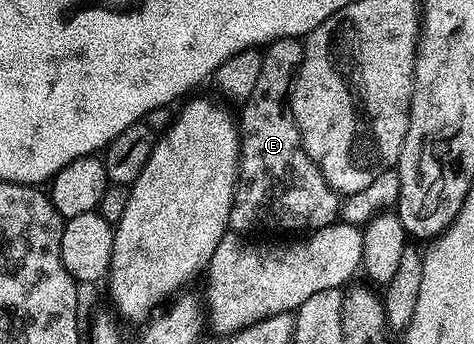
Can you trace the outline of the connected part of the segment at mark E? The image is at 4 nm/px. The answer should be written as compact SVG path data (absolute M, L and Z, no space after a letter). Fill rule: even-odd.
M283 37L268 42L263 50L262 72L254 86L250 99L242 106L244 114L238 117L240 134L240 168L236 175L236 190L232 196L229 226L241 235L251 234L251 229L322 229L337 224L341 216L341 198L335 189L326 183L322 171L310 159L300 141L298 123L292 114L290 94L292 80L295 79L304 58L304 41L298 37Z

